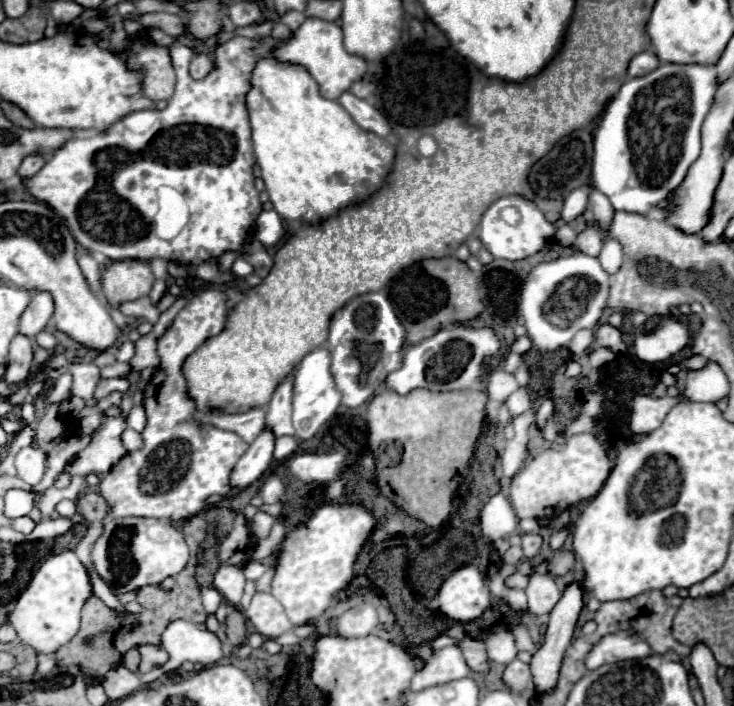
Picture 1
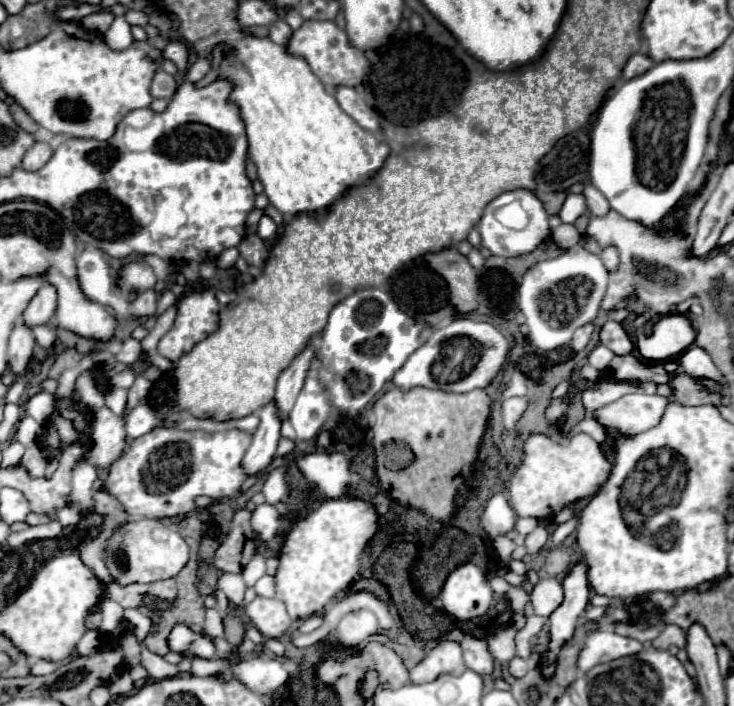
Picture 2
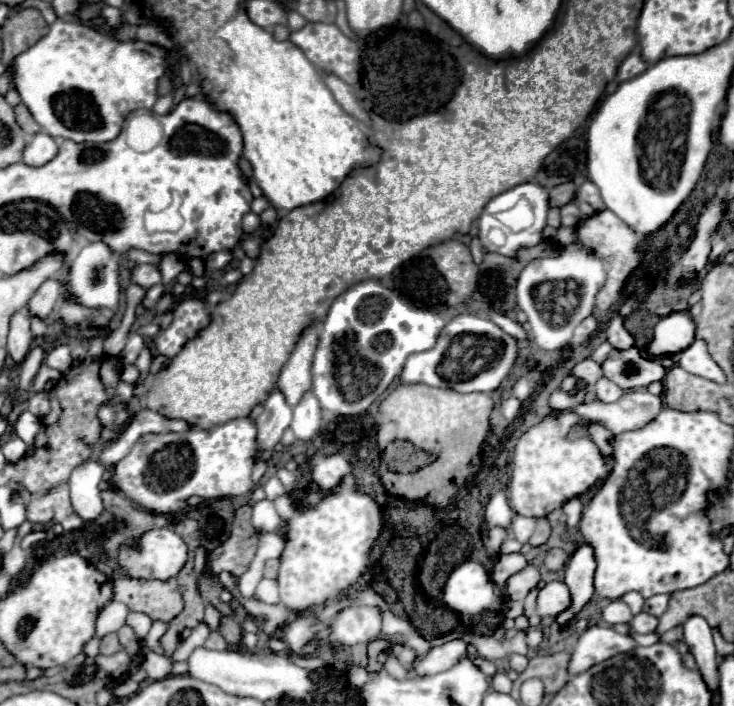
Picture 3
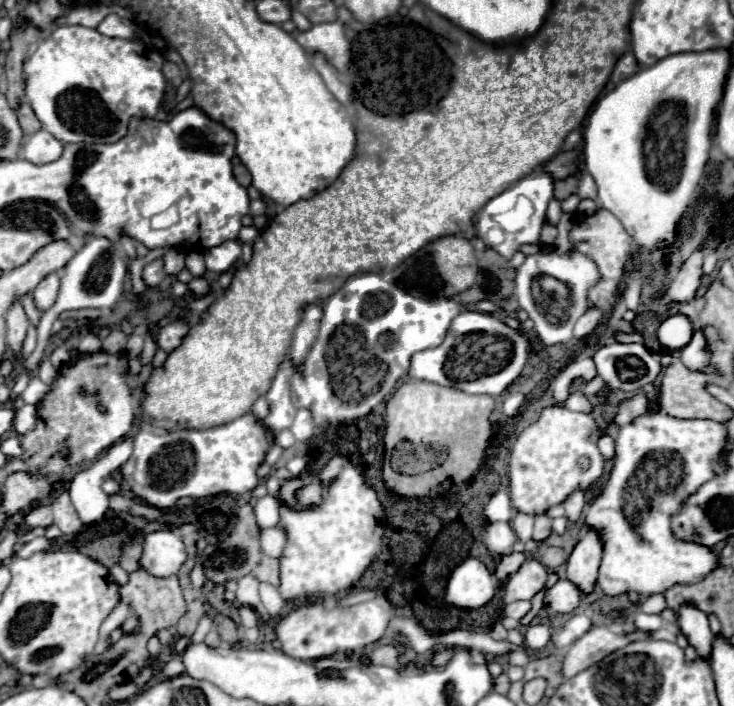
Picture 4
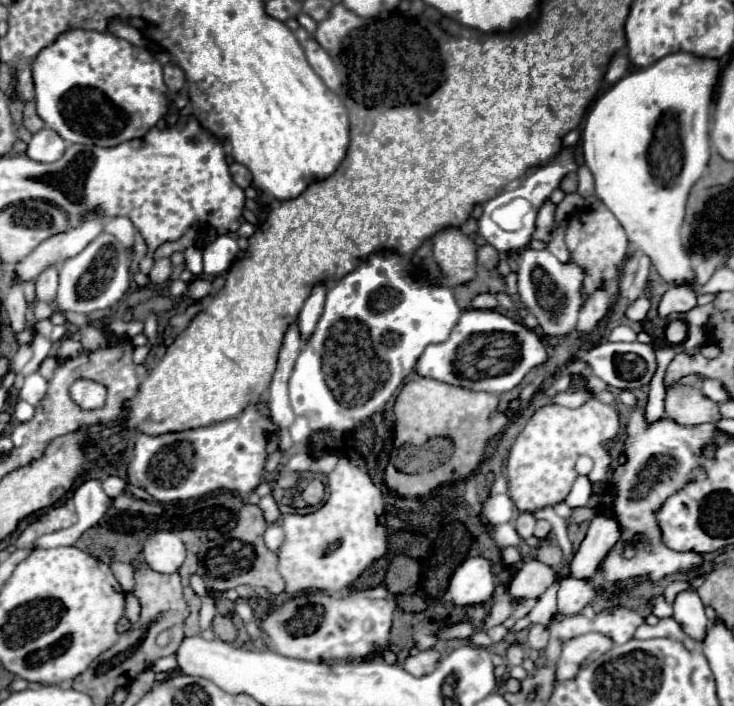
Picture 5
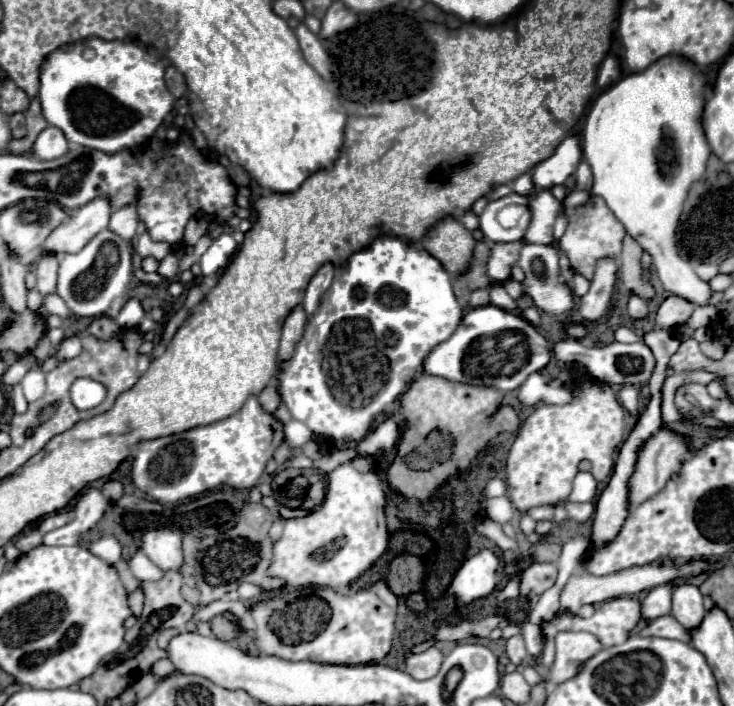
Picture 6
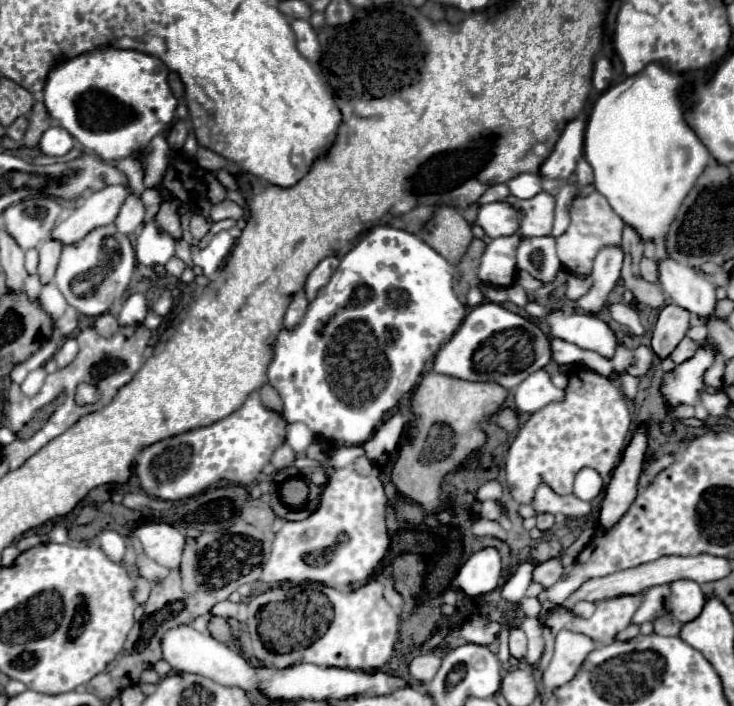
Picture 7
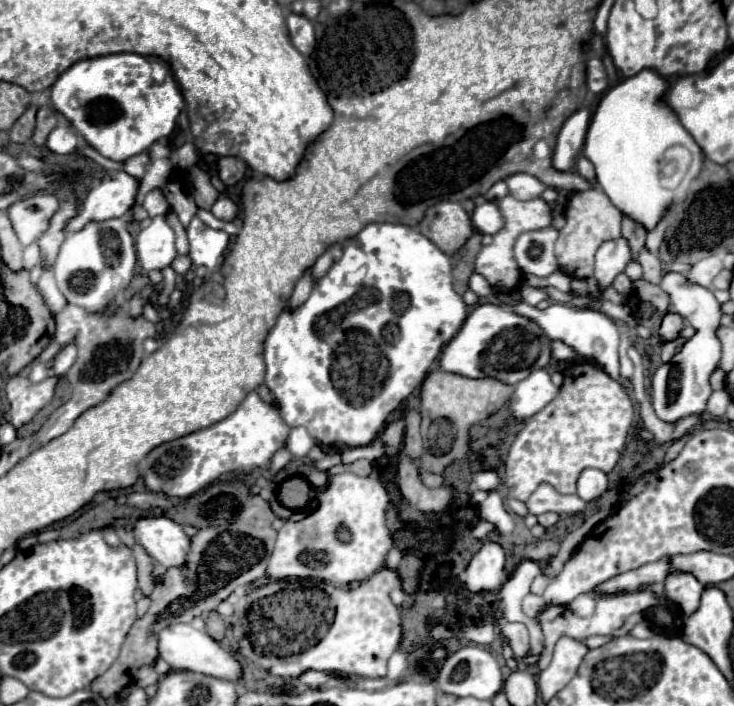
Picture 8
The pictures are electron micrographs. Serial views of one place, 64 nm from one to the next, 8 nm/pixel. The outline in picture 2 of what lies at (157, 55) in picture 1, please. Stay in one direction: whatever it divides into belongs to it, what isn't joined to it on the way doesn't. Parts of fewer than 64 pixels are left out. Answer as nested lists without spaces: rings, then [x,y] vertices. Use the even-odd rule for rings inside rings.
[[[160,68],[154,76],[154,80],[152,80],[150,92],[152,92],[154,98],[172,98],[174,92],[176,92],[176,80],[170,74],[162,72],[162,68]]]

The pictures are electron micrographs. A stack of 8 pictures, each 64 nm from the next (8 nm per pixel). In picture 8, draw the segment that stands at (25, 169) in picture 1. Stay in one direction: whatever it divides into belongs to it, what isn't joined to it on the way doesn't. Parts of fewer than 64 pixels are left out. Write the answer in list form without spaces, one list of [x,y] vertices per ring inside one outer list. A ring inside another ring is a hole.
[[[58,126],[50,132],[46,146],[56,154],[72,154],[78,146],[76,132],[72,132],[68,126]]]

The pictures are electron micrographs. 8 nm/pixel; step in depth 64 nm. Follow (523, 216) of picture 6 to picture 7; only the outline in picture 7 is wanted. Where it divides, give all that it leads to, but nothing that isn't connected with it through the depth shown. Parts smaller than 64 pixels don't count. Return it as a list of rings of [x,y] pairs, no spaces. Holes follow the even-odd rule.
[[[492,202],[478,208],[476,224],[486,232],[490,238],[514,234],[518,228],[518,214],[506,202]]]

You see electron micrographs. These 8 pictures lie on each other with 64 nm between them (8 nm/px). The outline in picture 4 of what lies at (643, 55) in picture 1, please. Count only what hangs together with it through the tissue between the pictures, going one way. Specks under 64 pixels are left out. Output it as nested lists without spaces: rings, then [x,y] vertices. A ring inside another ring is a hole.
[[[624,52],[624,54],[618,58],[618,62],[616,62],[616,66],[614,66],[614,72],[612,72],[612,78],[610,78],[610,80],[612,80],[614,84],[618,84],[618,82],[622,82],[624,78],[632,76],[638,68],[640,68],[640,66],[638,66],[634,54],[632,54],[632,52]]]

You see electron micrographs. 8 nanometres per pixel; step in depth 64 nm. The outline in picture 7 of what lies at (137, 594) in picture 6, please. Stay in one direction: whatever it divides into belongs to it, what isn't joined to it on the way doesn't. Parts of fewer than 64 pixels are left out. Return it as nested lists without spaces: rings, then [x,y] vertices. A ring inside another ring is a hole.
[[[138,576],[138,578],[136,578],[136,596],[134,596],[134,600],[136,600],[136,602],[146,602],[150,590],[152,590],[152,584],[150,584],[146,578]]]

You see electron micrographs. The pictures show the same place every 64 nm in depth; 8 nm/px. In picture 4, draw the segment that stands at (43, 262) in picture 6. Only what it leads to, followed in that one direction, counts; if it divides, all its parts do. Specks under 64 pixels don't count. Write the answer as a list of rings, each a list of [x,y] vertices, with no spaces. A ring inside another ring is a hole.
[[[56,272],[48,274],[48,276],[36,286],[36,290],[34,290],[32,294],[34,294],[34,300],[36,300],[36,308],[38,308],[40,312],[46,312],[46,310],[56,302],[58,286],[60,286],[60,280],[58,280],[58,274],[56,274]]]

